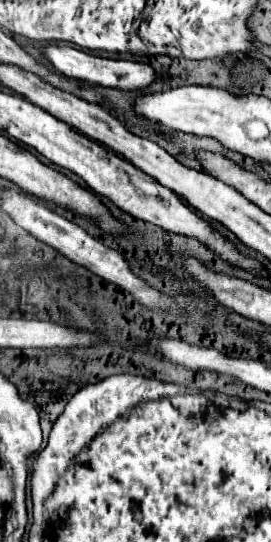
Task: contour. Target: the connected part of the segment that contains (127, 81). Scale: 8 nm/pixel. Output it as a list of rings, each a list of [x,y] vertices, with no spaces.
[[[50,45],[46,49],[42,49],[44,57],[52,63],[52,67],[70,77],[70,79],[78,79],[78,81],[86,81],[90,85],[100,85],[100,87],[112,87],[112,89],[122,89],[122,91],[142,91],[146,89],[150,83],[154,83],[156,73],[148,63],[136,63],[136,61],[122,61],[122,59],[104,59],[104,57],[96,57],[96,55],[88,55],[80,49],[74,47],[62,47],[62,45]]]

